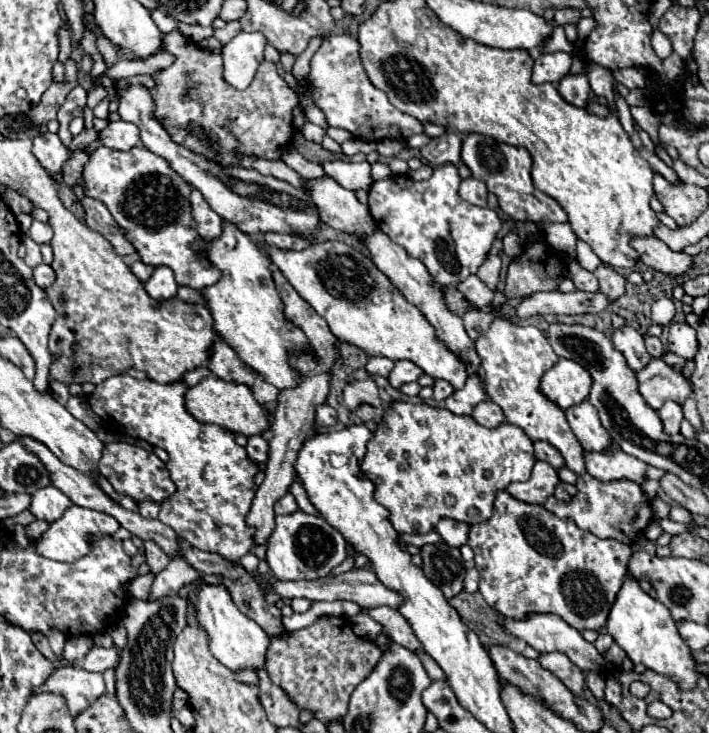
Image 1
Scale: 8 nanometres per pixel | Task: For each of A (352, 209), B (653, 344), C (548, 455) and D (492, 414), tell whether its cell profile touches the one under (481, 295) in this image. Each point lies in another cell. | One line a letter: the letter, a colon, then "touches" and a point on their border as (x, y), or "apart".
A: apart
B: apart
C: apart
D: apart

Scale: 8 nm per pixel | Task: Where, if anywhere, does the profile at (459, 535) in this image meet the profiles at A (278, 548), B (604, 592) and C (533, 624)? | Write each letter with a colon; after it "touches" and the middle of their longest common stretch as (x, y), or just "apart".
A: apart
B: touches (468, 534)
C: apart

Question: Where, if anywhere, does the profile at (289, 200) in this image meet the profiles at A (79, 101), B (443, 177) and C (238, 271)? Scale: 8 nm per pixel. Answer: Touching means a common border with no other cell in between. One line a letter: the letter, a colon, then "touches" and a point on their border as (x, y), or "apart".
A: apart
B: apart
C: touches (240, 227)

